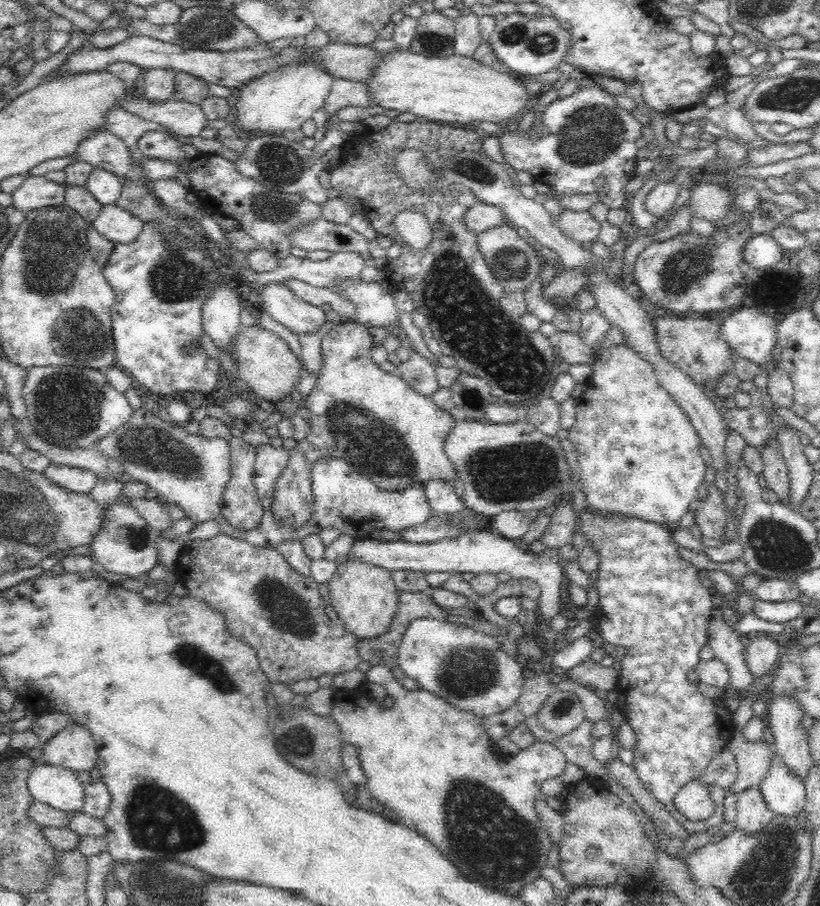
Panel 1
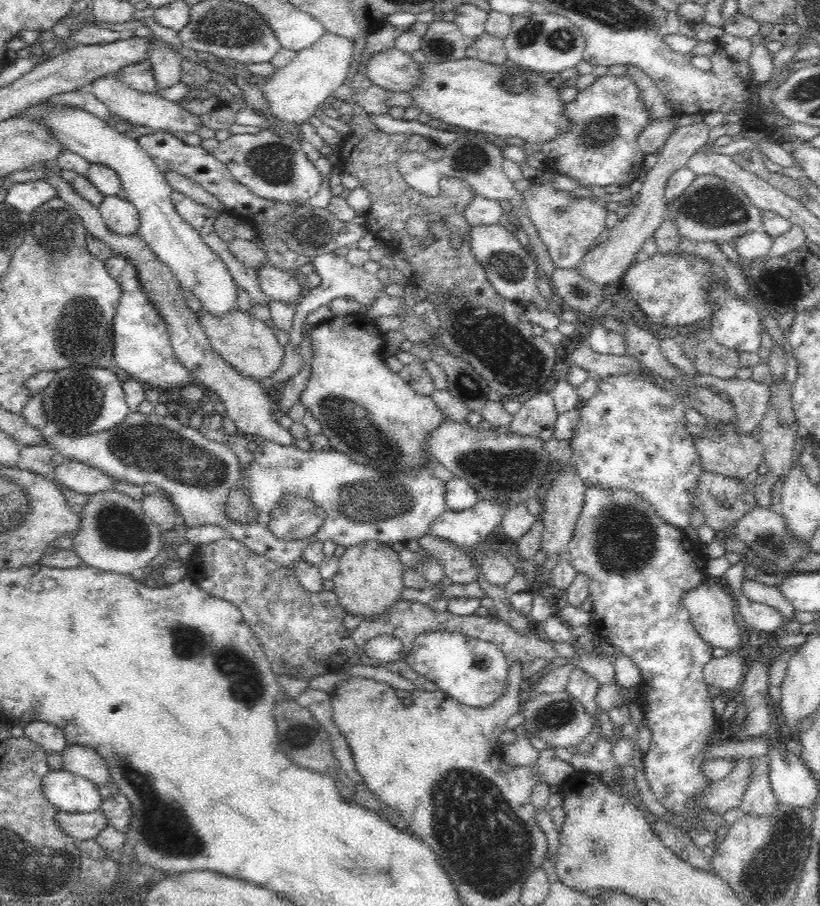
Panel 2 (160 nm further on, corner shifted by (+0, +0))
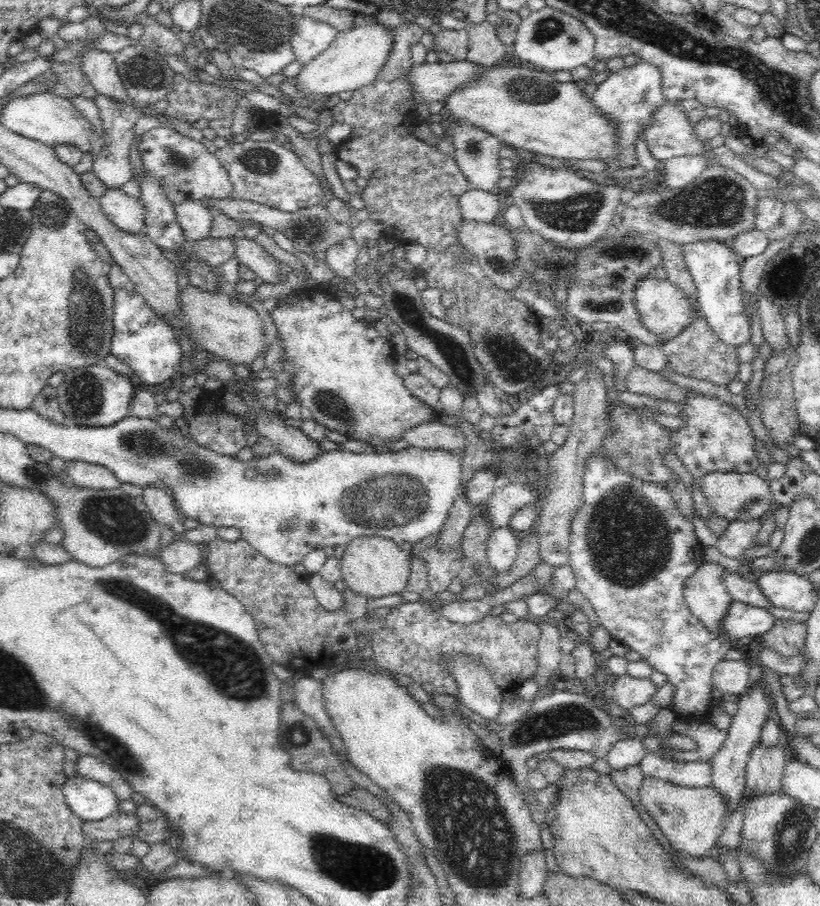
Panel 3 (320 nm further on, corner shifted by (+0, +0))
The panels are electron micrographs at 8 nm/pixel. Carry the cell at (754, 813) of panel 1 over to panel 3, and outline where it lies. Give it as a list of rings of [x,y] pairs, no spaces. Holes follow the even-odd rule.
[[[761,738],[754,742],[748,754],[745,781],[749,790],[768,794],[780,789],[787,765],[784,759],[784,740],[779,744],[764,744]]]

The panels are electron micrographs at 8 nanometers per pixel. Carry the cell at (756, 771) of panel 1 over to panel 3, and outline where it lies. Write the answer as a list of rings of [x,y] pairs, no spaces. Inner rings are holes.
[[[654,777],[644,778],[638,791],[638,802],[654,820],[660,832],[666,836],[674,851],[684,852],[693,860],[706,858],[712,848],[717,848],[716,840],[722,834],[722,820],[726,814],[726,801],[714,787],[681,787]]]

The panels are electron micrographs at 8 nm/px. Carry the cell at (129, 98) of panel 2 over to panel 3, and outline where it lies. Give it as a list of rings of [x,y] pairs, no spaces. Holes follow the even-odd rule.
[[[93,48],[79,56],[78,60],[84,74],[98,93],[108,95],[116,101],[132,104],[126,97],[112,53],[104,49]]]

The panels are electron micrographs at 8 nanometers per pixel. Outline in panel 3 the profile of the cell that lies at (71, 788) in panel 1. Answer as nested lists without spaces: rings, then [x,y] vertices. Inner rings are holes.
[[[83,776],[70,777],[63,786],[66,804],[83,822],[107,819],[118,811],[119,798],[106,784]]]

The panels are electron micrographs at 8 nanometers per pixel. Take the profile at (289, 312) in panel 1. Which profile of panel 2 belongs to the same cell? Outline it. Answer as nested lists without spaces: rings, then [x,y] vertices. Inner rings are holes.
[[[264,262],[260,266],[256,266],[256,278],[260,285],[260,290],[273,300],[282,300],[282,302],[301,301],[300,284],[296,281],[295,275],[285,272],[275,267],[269,262]]]

